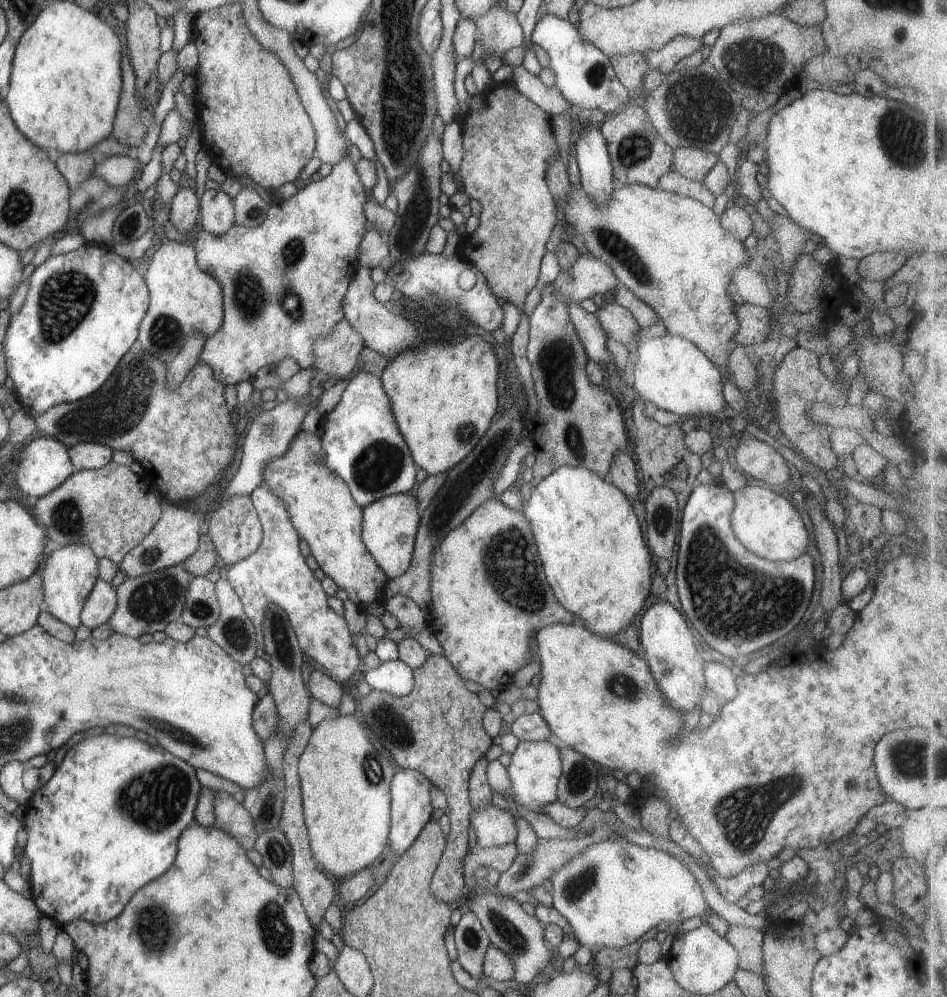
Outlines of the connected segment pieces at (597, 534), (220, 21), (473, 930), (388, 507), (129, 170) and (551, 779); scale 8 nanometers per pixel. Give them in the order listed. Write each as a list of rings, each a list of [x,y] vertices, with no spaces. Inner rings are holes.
[[[561,466],[557,470],[553,470],[548,476],[545,476],[541,482],[530,484],[529,496],[527,496],[527,502],[523,505],[521,512],[525,514],[525,518],[531,524],[531,532],[533,532],[537,554],[539,554],[541,564],[543,564],[543,574],[547,576],[547,582],[551,586],[555,599],[564,610],[571,612],[577,621],[585,622],[584,628],[587,628],[593,634],[597,634],[597,636],[612,638],[619,630],[623,630],[635,616],[639,616],[639,611],[643,609],[643,600],[647,598],[650,589],[651,554],[647,546],[645,546],[645,540],[643,540],[641,535],[635,512],[633,512],[633,508],[631,508],[631,504],[629,504],[625,494],[617,486],[605,482],[603,478],[599,478],[595,472],[591,472],[585,466]]]
[[[237,3],[205,10],[193,17],[191,26],[189,40],[195,44],[199,72],[203,74],[203,82],[197,84],[192,100],[204,153],[212,159],[212,164],[221,168],[225,177],[252,180],[265,191],[276,192],[283,184],[294,183],[313,157],[314,129],[285,66],[273,52],[257,44],[245,26],[242,8]]]
[[[469,911],[463,914],[453,928],[457,962],[472,978],[482,976],[482,962],[490,945],[479,920]]]
[[[412,491],[379,498],[362,508],[361,541],[388,580],[401,576],[409,567],[419,520],[417,498]]]
[[[110,155],[99,164],[95,164],[93,176],[100,177],[110,187],[122,187],[139,176],[139,162],[134,155],[129,158],[123,155]]]
[[[546,740],[518,742],[515,751],[511,754],[511,762],[505,768],[509,778],[509,793],[516,806],[541,814],[545,804],[556,801],[556,785],[561,773],[561,762],[557,750]]]

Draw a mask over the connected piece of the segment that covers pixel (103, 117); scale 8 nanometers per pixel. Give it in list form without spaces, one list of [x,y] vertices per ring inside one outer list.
[[[51,2],[49,6],[42,6],[17,42],[12,59],[5,104],[16,128],[37,147],[62,153],[84,152],[103,138],[110,137],[121,90],[120,51],[117,36],[91,12],[69,2]]]

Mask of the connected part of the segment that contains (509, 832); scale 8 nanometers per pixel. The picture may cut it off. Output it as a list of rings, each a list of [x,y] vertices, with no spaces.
[[[491,802],[472,810],[469,822],[473,827],[476,846],[495,848],[514,843],[517,835],[515,812],[516,809],[513,812],[499,809]]]

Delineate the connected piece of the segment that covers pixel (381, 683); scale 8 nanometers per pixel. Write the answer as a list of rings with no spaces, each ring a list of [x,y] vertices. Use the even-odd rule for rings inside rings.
[[[401,660],[380,662],[377,668],[363,669],[363,681],[372,689],[403,697],[414,684],[412,669]]]

